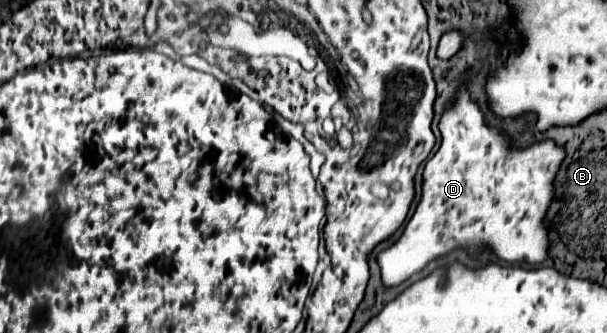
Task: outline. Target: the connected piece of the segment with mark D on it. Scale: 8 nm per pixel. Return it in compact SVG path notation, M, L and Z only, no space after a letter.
M459 91L455 107L443 113L439 131L441 147L425 163L421 201L401 239L377 259L383 285L395 287L403 283L431 259L447 255L455 247L467 247L469 253L479 247L491 247L509 263L543 263L547 259L543 215L547 213L547 203L551 203L553 177L563 159L563 149L551 141L541 141L527 149L509 149L509 141L497 129L485 125L467 91Z

